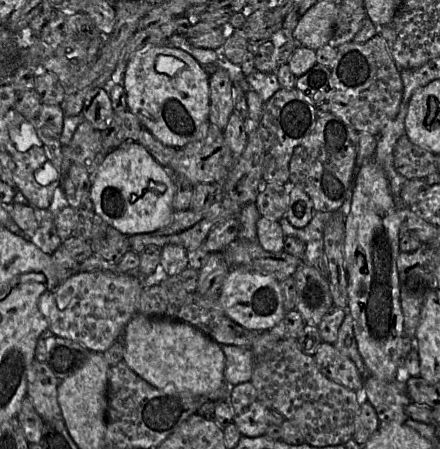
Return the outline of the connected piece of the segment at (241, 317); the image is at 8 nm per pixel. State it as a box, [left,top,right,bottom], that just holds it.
[218,267,286,332]

